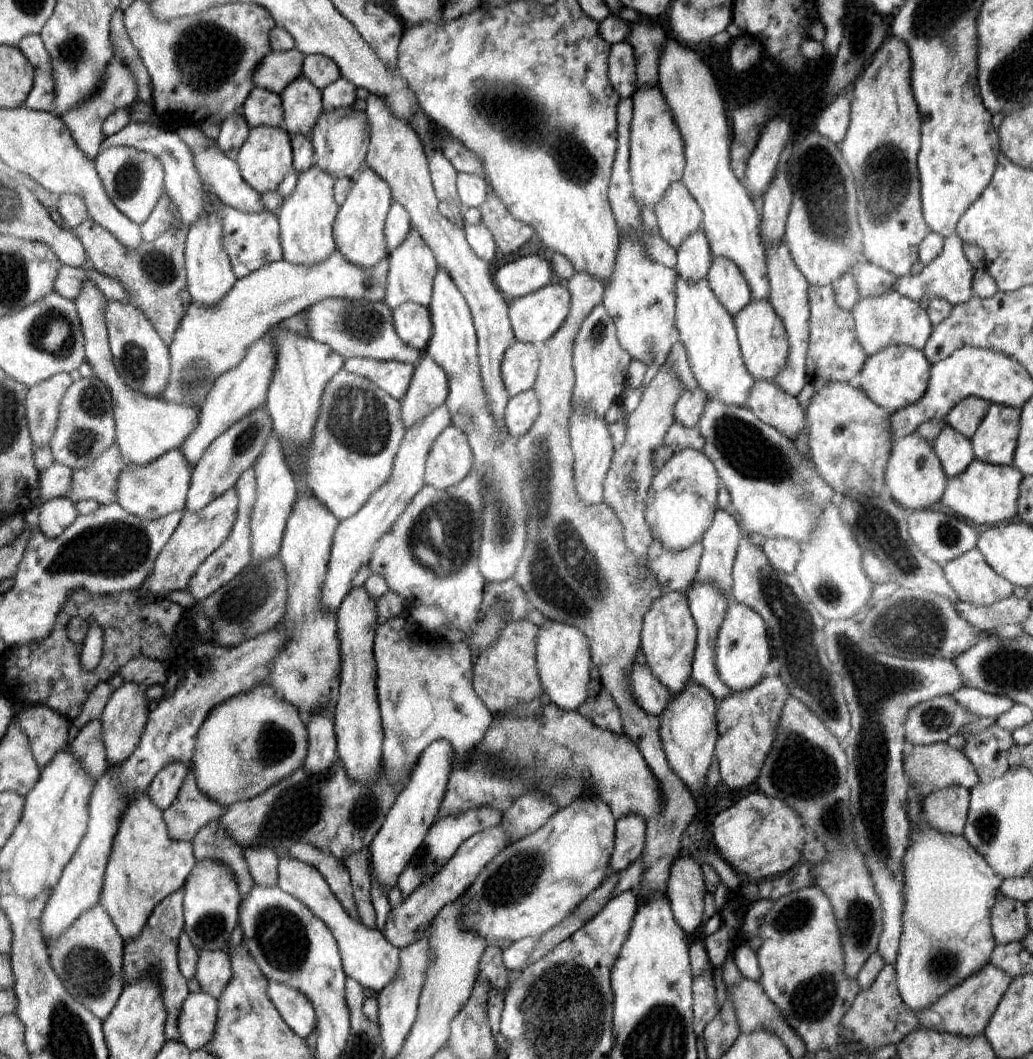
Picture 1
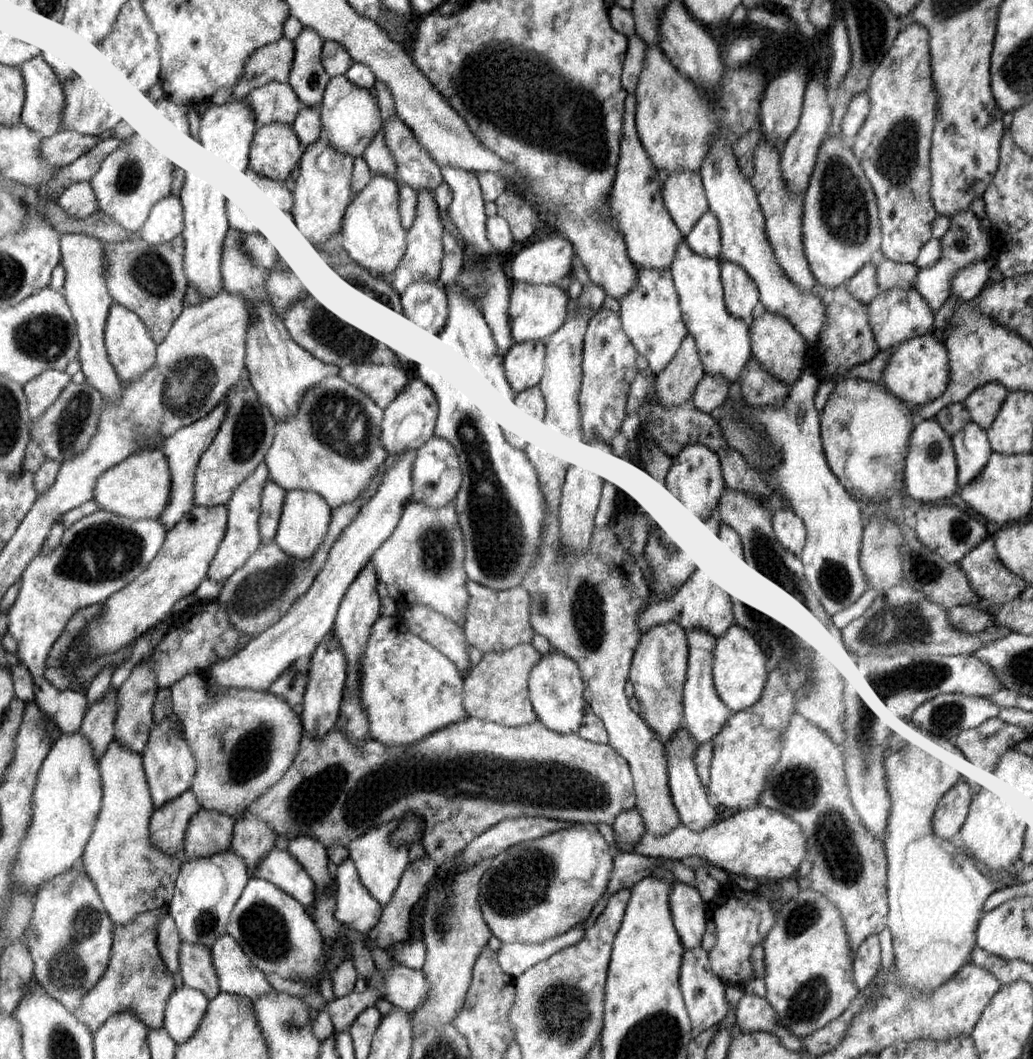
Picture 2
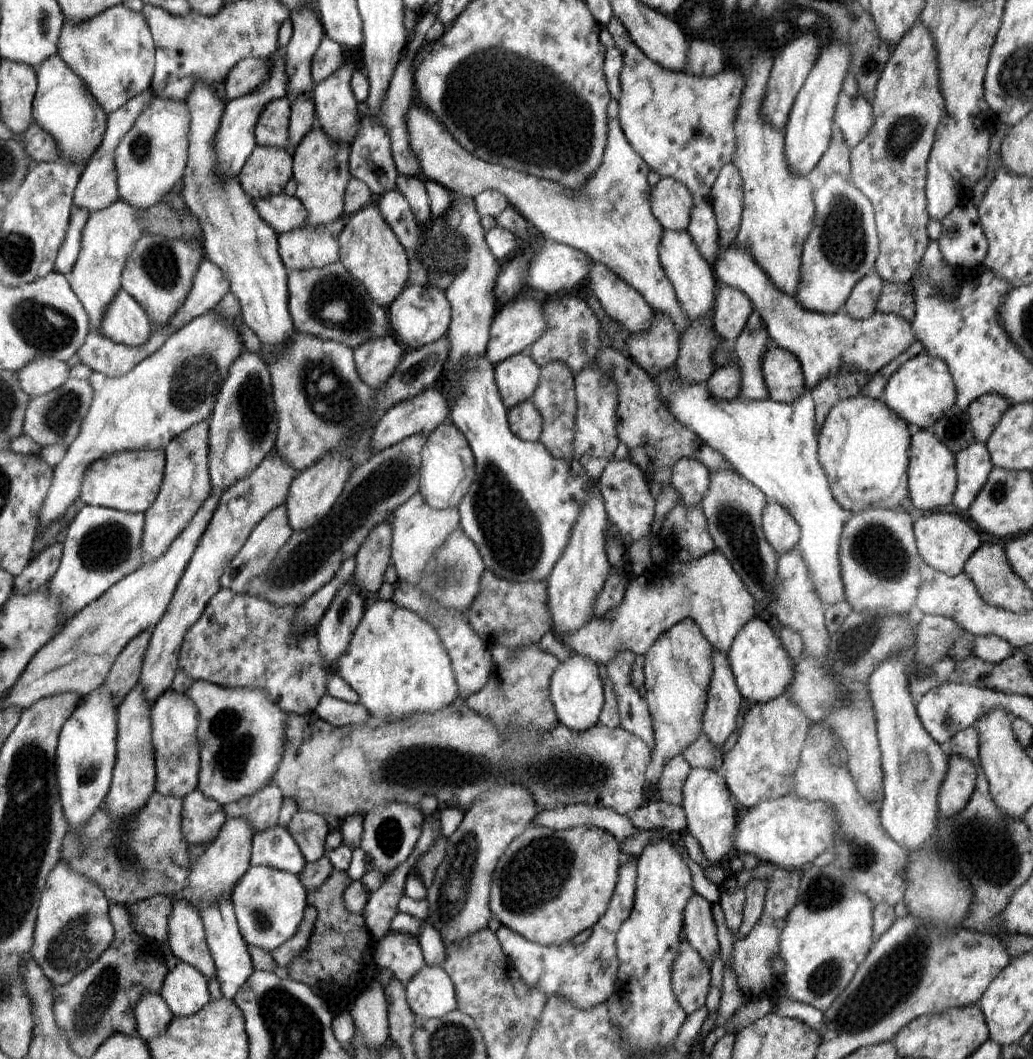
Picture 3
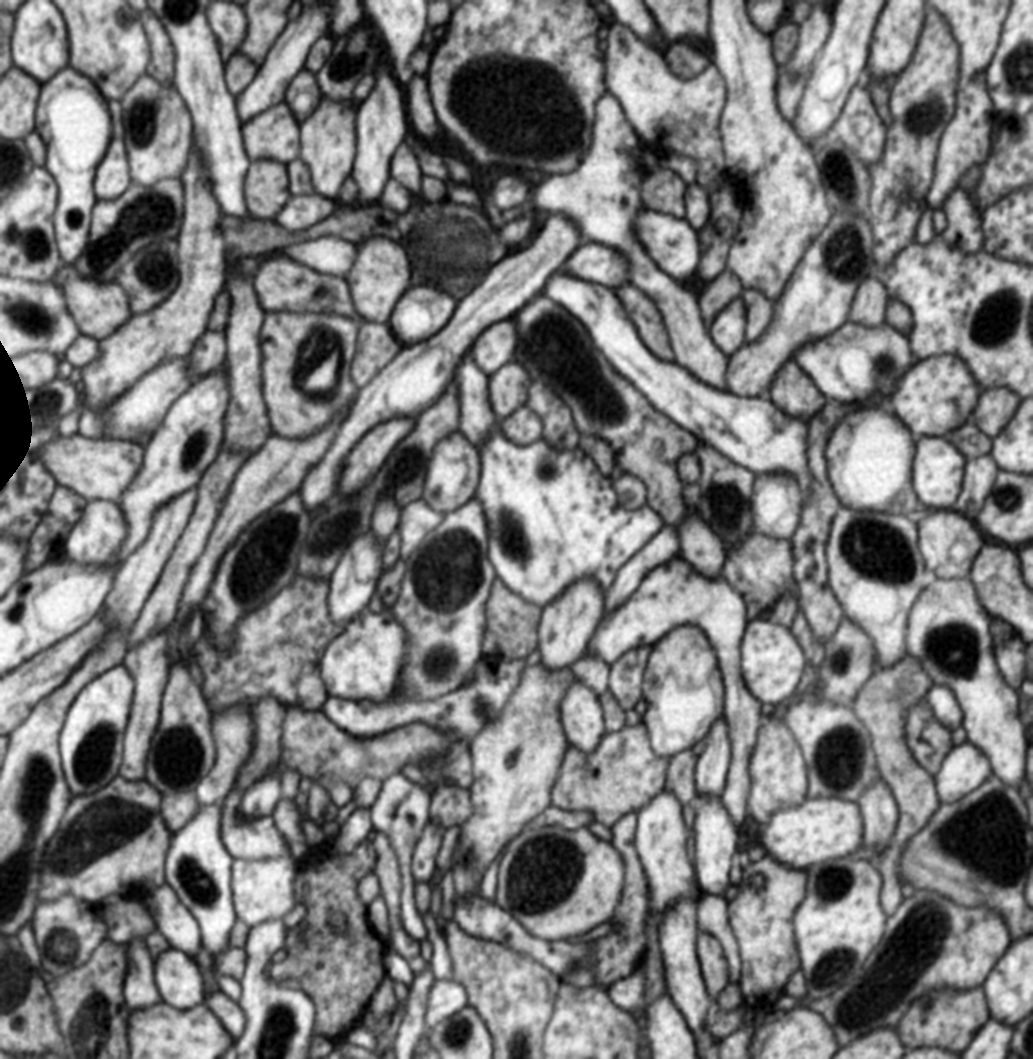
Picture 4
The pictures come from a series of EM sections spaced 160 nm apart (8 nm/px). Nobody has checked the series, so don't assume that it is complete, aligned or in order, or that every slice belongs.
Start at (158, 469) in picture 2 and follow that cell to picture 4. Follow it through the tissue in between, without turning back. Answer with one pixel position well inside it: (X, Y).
(97, 469)

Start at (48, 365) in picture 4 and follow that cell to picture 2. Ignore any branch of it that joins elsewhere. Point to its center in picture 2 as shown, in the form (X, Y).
(43, 392)

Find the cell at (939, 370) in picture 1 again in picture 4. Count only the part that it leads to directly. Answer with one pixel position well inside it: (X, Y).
(974, 306)

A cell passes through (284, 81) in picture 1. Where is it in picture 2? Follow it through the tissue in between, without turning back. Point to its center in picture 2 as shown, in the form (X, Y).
(274, 63)

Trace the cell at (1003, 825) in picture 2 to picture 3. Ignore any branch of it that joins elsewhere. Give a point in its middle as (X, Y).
(1015, 784)

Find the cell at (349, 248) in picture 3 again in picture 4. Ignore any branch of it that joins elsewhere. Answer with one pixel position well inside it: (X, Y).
(382, 273)

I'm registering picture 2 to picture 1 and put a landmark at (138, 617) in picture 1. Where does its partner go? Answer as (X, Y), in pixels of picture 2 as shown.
(134, 622)

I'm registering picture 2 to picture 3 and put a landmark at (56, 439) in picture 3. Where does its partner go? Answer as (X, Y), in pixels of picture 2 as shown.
(52, 444)

